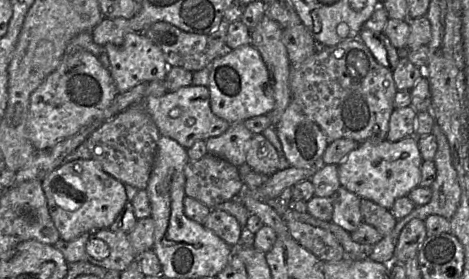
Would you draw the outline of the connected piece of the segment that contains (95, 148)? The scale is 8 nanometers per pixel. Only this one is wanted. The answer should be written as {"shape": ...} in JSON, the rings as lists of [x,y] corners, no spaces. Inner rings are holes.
{"shape":[[[166,81],[147,83],[144,98],[125,109],[109,120],[105,120],[89,137],[73,152],[67,155],[62,164],[78,159],[94,159],[98,161],[106,173],[123,184],[131,185],[138,190],[147,188],[153,169],[160,132],[150,114],[145,108],[145,98],[148,96],[163,96],[167,92]]]}

